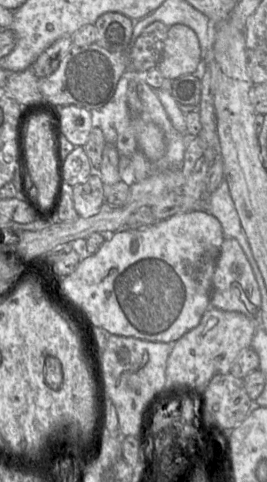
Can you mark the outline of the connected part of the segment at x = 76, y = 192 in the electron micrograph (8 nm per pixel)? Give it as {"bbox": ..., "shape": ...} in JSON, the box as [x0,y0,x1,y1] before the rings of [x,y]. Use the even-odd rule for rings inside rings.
{"bbox":[72,172,105,217],"shape":[[[93,172],[86,182],[72,187],[74,208],[80,217],[96,213],[105,203],[104,183],[97,172]]]}

